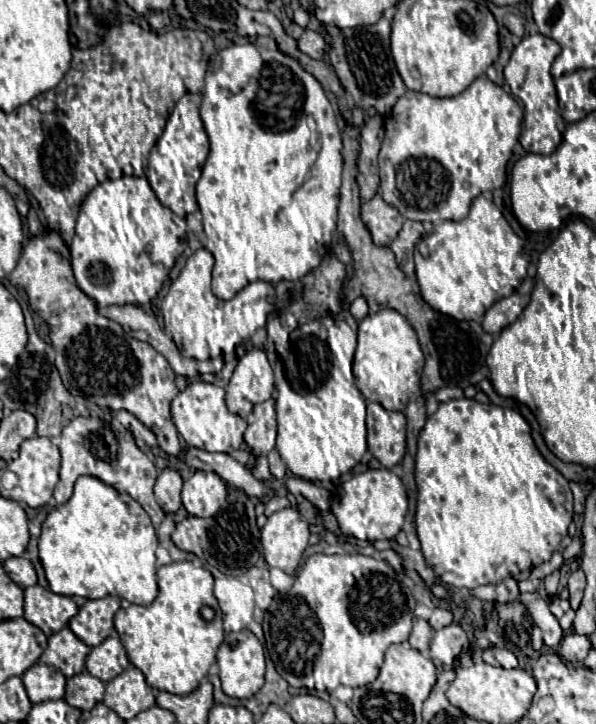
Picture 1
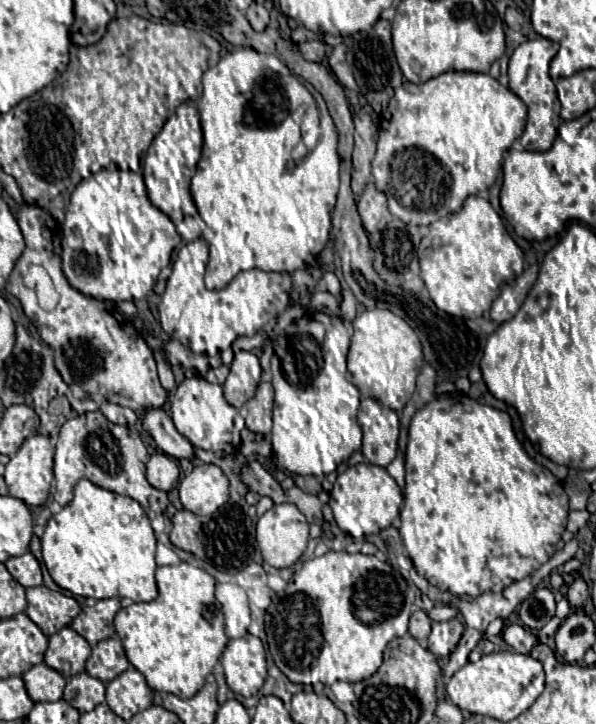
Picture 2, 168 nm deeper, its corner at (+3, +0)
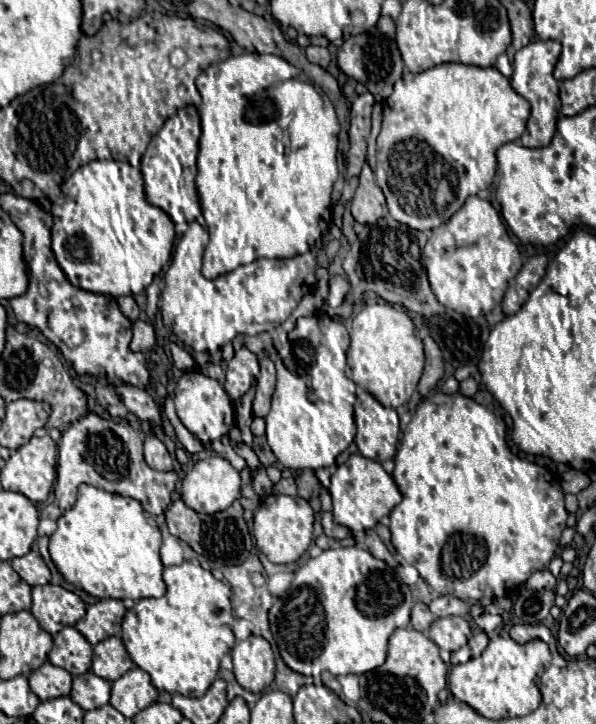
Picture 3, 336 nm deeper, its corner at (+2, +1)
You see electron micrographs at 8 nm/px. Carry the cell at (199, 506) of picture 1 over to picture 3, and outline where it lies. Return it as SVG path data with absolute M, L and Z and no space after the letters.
M219 456L199 460L183 478L181 498L195 512L215 514L239 496L239 472Z

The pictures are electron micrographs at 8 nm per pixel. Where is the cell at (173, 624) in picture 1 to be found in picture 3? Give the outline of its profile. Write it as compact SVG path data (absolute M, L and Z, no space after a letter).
M183 562L163 570L163 580L167 582L167 592L163 598L143 598L135 602L133 610L127 610L123 624L123 644L131 660L151 676L151 684L161 692L179 692L183 696L199 698L207 692L211 682L219 672L221 658L233 648L235 636L231 632L233 608L229 602L231 588L217 580L211 572L203 570L197 562Z

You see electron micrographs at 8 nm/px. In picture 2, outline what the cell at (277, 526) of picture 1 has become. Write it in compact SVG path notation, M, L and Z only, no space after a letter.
M292 503L274 505L272 509L268 509L258 519L258 523L256 523L256 541L258 541L260 553L262 553L266 563L270 563L272 567L278 567L278 569L290 567L306 551L306 545L308 545L308 521L298 511L298 507L292 505Z

